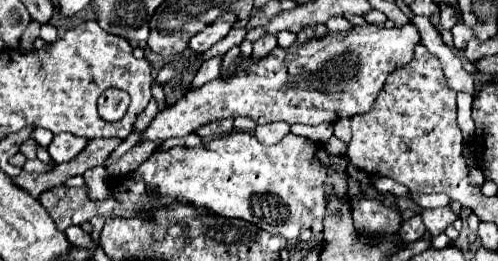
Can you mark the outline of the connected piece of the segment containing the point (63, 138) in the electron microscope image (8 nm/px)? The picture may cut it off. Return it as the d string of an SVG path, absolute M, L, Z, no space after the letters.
M61 133L53 137L47 151L55 163L67 163L75 159L85 149L85 145L87 145L85 137L71 137L71 133Z

